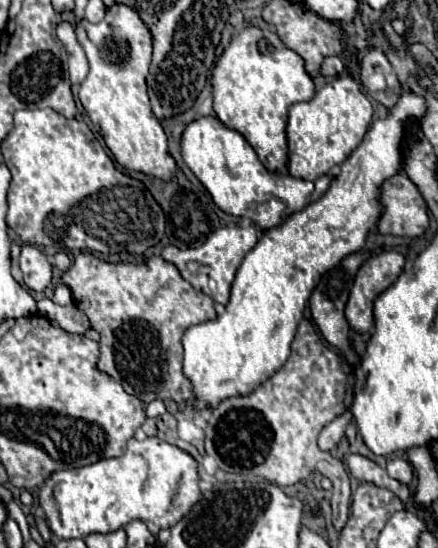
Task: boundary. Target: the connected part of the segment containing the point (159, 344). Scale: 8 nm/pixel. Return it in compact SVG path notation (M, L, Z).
M80 252L68 272L62 274L60 284L68 286L74 296L74 304L88 316L92 328L100 334L100 360L98 368L124 386L124 390L144 404L160 398L174 402L188 402L194 398L192 382L182 372L182 334L196 324L216 318L214 302L202 292L192 290L178 268L166 262L162 256L152 256L140 264L106 264L90 252Z

